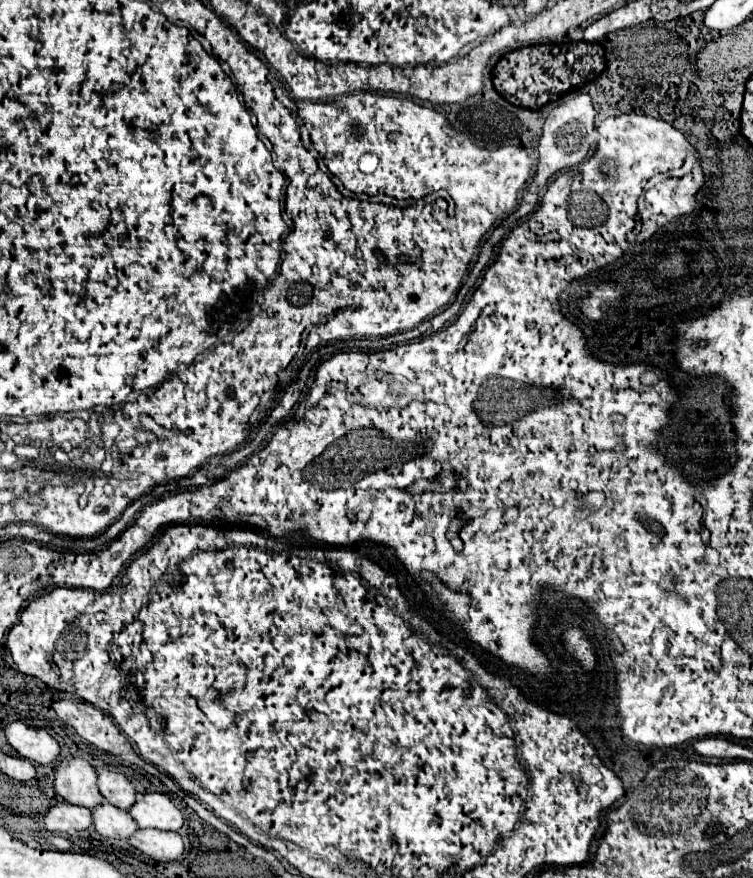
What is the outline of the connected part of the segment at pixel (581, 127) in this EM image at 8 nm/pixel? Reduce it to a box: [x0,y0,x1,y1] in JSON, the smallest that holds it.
[531,94,597,192]

